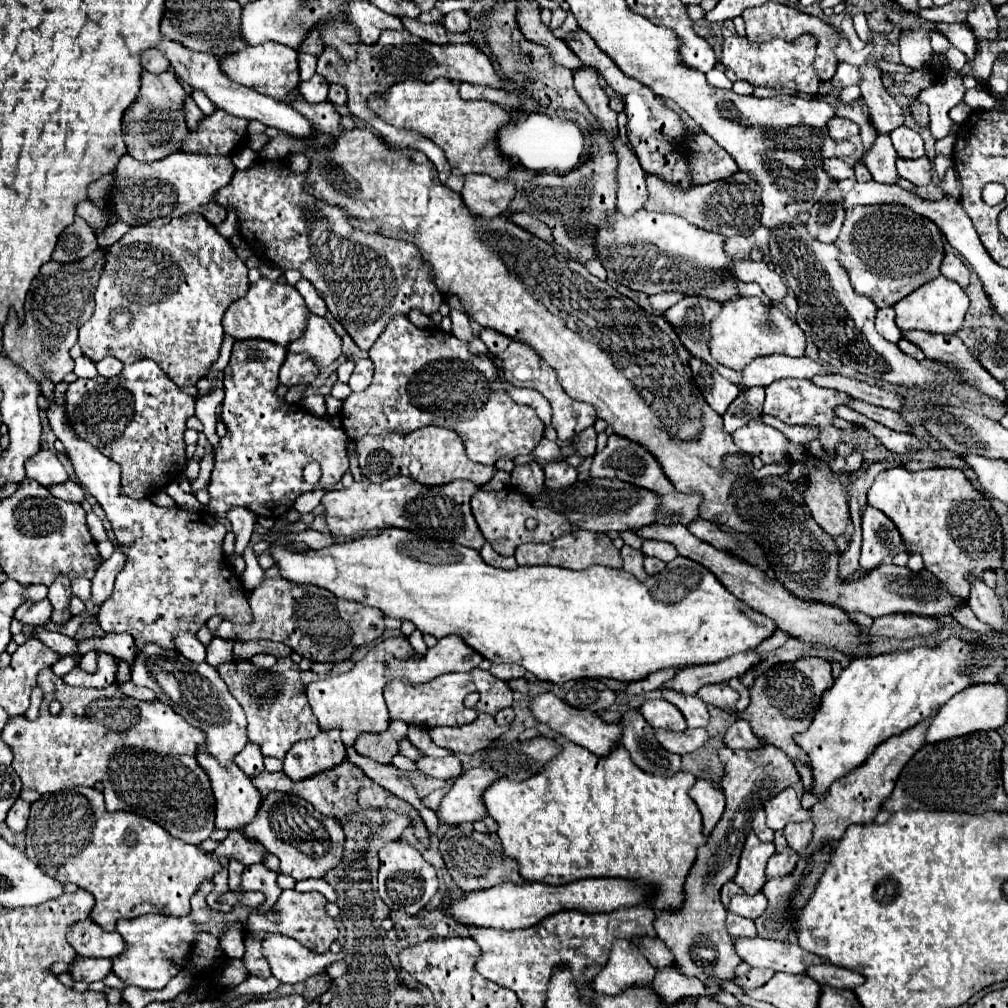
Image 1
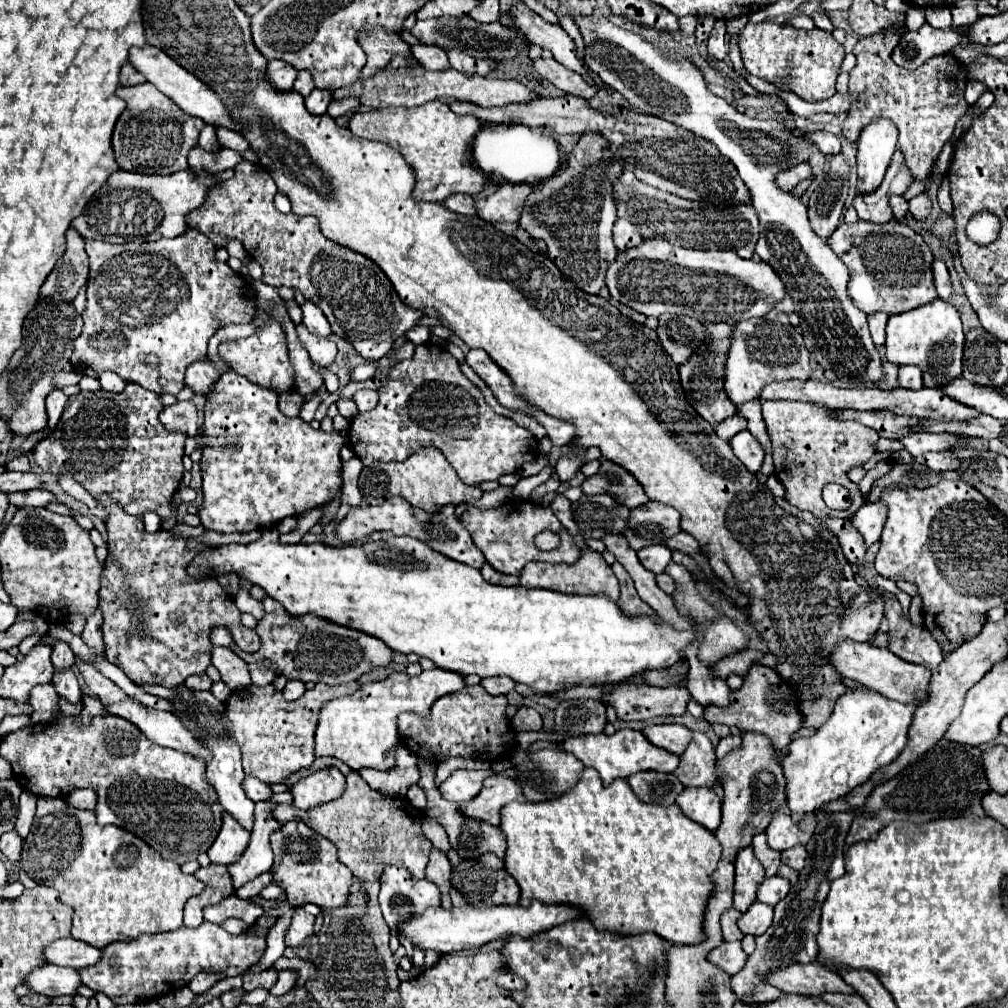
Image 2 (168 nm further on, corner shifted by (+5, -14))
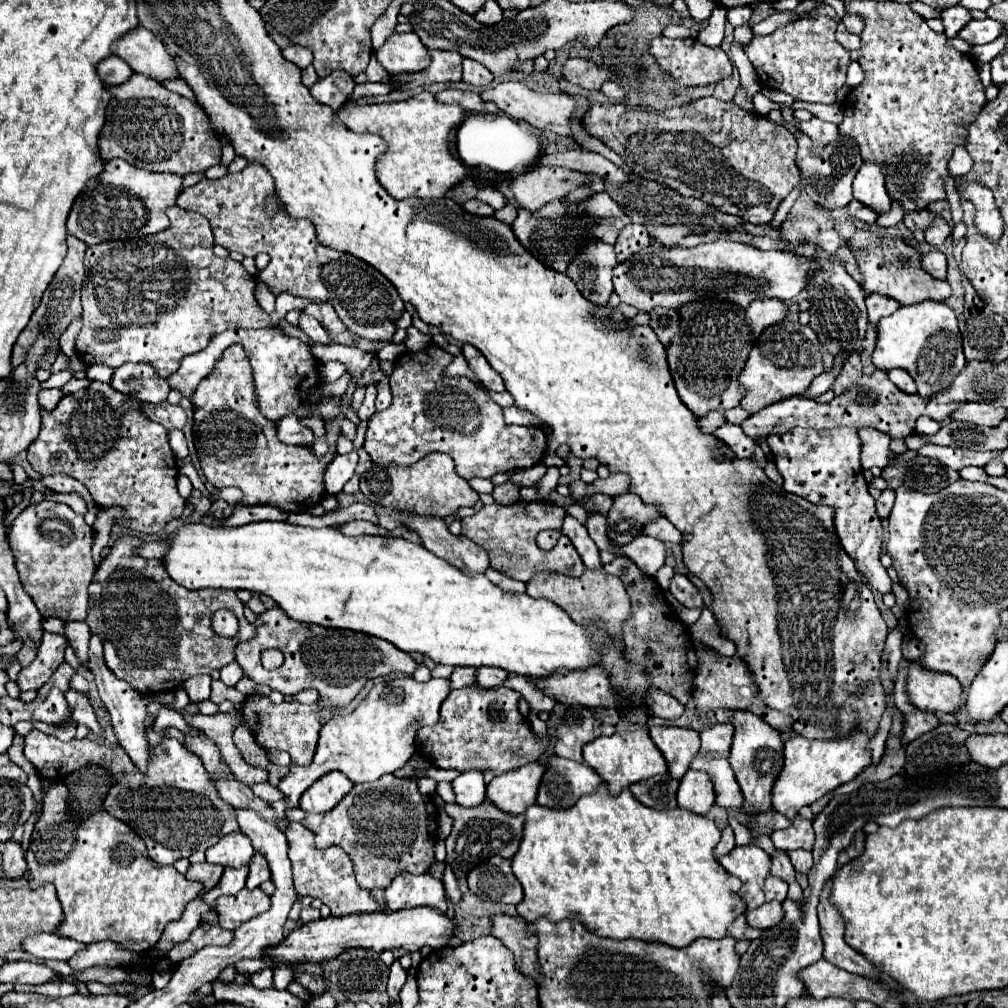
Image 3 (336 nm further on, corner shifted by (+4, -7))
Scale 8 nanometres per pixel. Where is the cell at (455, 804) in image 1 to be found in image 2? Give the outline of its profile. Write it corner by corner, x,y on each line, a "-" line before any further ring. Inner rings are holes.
488,776
480,794
476,798
472,798
470,802
462,804
462,812
470,818
486,820
486,822
498,826
500,810
512,800
518,800
518,802
526,800
520,784
508,776

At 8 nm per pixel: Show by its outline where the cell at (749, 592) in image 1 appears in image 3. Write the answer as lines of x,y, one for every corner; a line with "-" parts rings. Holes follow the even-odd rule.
909,661
907,683
909,701
921,711
955,713
961,699
961,683
947,673
929,671
919,661

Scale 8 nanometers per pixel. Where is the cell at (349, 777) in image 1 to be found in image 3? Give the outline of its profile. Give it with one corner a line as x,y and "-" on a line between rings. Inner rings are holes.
383,775
373,783
353,785
345,799
323,815
307,813
303,809
287,809
285,815
313,831
317,847
339,845
351,857
357,883
365,889
383,889
401,871
409,871
413,875
425,873
435,861
433,847
437,843
437,809
431,797
423,797
417,791
417,783
409,779

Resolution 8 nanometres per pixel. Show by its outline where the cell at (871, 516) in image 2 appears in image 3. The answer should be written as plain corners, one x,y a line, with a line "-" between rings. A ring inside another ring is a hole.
885,489
885,491
881,493
881,497
877,499
877,515
879,515
881,521
885,521
885,519
889,517
891,507
893,507
893,501
895,501
893,489

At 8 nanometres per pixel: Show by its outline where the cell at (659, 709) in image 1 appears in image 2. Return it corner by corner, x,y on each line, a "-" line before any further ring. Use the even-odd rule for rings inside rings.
650,724
642,732
654,746
676,756
682,756
692,740
692,732
680,724

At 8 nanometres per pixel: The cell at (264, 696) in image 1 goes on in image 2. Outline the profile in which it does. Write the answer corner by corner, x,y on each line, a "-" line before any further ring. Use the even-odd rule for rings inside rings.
356,681
337,686
316,684
296,702
286,702
282,692
276,692
272,684
264,688
250,686
246,690
232,692
226,704
226,716
232,722
232,738
242,750
244,772
266,784
276,784
288,774
308,768
314,762
314,732
324,702
354,694
359,688

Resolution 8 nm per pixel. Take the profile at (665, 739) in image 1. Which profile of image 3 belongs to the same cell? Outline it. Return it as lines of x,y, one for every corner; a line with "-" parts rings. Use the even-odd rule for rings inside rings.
645,727
635,729
635,731
615,733
611,736
601,735
593,741
585,743
583,745
583,759
589,767
593,767
599,773
599,777
605,781
611,795
619,795
619,791
629,787
631,783
643,781
643,779
659,775
659,773
667,773
667,769
669,769
663,753
651,741
649,731

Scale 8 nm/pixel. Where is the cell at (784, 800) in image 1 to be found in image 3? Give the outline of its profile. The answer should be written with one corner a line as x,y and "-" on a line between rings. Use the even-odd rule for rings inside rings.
795,817
787,829
773,831
771,841
775,843
775,849
783,849
783,851
791,851
791,849
812,851
813,841
815,841
812,820

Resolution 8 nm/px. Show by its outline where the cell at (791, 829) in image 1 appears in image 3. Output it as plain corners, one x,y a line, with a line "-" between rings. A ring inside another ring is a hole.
795,849
795,851
789,851
787,855
789,855
789,859
791,859
793,867
795,867
797,871
801,871
801,873
807,873
807,871
811,869
811,865
813,865
813,857
811,857
811,853
809,853
809,851

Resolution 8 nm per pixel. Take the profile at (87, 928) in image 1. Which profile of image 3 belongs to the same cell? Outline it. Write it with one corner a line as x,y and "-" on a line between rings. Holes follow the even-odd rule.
37,933
37,935
31,935
31,937
27,937
23,941
23,947
33,957
57,959
57,961
67,961
75,953
85,949
83,943
79,943
75,939
69,939
69,937
61,937
57,933

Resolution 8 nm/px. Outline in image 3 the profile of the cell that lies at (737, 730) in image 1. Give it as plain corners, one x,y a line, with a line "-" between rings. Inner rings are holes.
713,725
701,733
701,751
703,753
717,753
721,757
729,755
731,741
733,741
735,727
733,725

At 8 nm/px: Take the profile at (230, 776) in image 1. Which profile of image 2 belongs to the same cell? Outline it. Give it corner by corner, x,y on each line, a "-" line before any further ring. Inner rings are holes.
224,814
222,830
220,830
216,842
208,850
210,862
222,864
222,866
230,866
230,864
238,862
242,852
246,850
248,842
250,842
250,834
246,834
246,830
242,830
242,826
238,826
234,822
234,818
230,818
230,814

